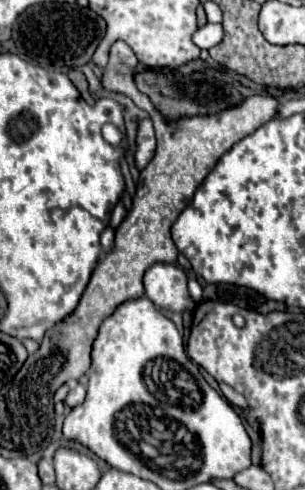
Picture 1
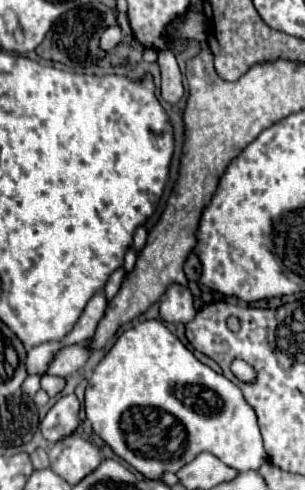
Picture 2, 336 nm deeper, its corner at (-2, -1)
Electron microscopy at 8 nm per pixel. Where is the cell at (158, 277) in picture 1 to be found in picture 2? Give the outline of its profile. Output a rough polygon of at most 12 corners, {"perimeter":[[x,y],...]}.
{"perimeter":[[170,284],[160,300],[166,322],[190,322],[192,294]]}

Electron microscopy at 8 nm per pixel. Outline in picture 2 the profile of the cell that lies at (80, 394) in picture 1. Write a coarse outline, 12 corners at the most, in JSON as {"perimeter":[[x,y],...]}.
{"perimeter":[[62,396],[40,422],[52,444],[74,434],[80,402]]}

